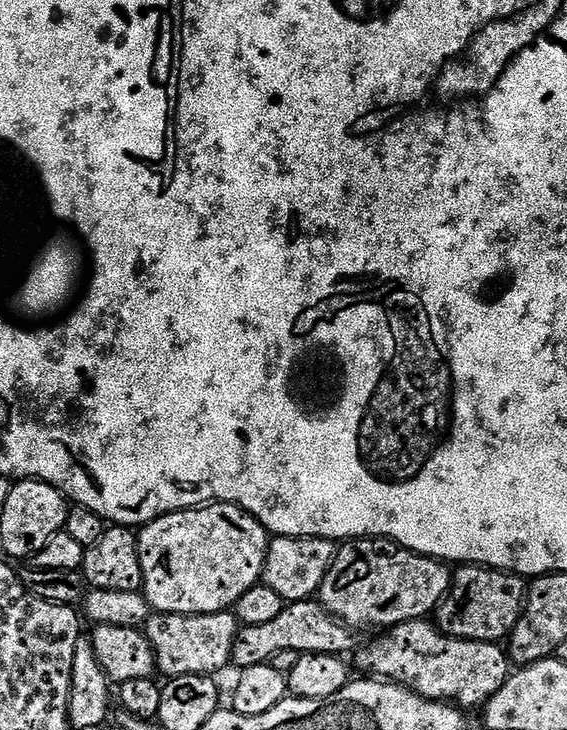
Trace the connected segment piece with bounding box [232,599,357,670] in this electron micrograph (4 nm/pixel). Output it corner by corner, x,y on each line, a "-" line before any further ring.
315,599
298,600
285,606
282,614
274,618
274,622
266,622
263,626
241,627
234,640
232,664
238,666
237,669
243,670
250,666
275,661
277,659
275,656
280,656
283,652
296,652
295,654
317,652
340,656
348,654
344,652
351,653
357,647
356,636
357,633
353,629
340,623
332,613
324,609
323,604

